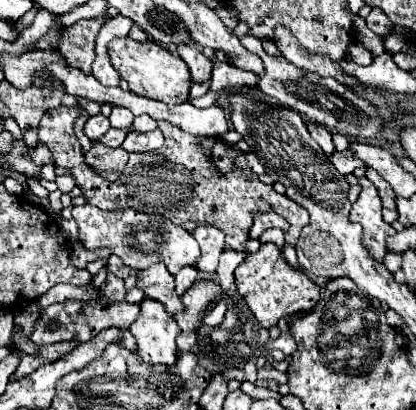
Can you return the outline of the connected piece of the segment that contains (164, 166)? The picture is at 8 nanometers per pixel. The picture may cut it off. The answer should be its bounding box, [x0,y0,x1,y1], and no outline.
[39,106,309,252]

